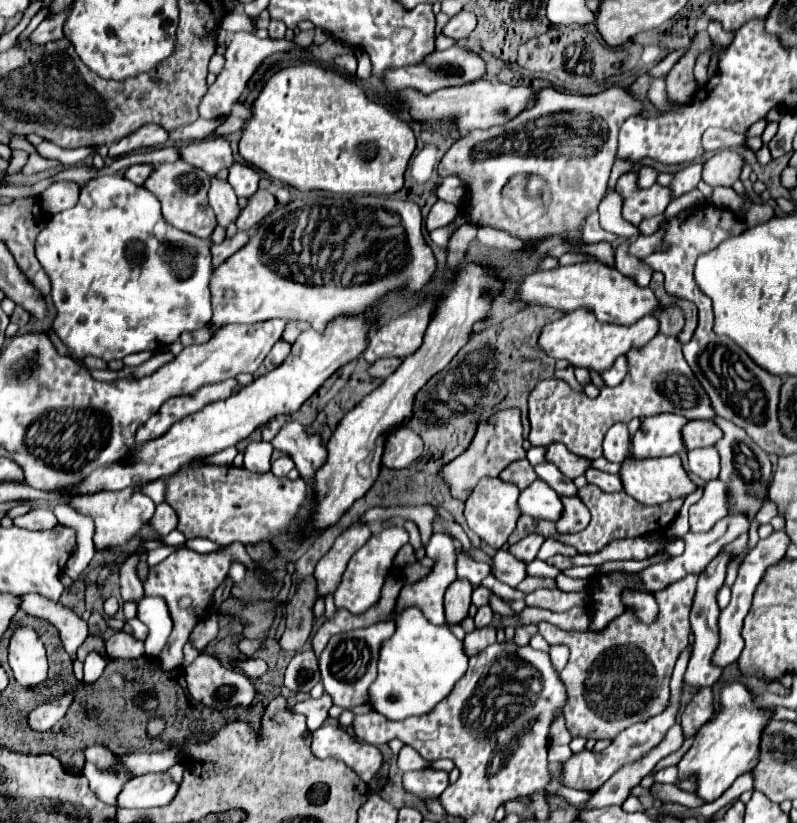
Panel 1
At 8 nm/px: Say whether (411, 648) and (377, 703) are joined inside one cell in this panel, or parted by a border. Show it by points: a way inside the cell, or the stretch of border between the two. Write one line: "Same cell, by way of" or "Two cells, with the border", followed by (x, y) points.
Same cell, by way of (390, 672)

